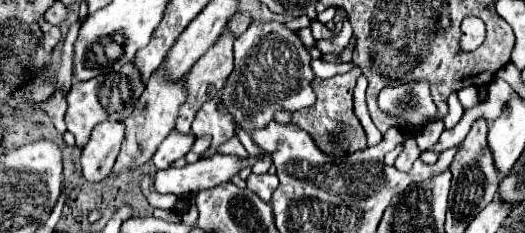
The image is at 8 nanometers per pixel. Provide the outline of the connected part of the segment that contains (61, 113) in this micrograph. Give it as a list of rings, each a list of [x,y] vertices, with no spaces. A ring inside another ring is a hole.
[[[55,87],[53,98],[43,103],[41,110],[47,112],[55,128],[58,129],[60,133],[63,134],[67,131],[64,119],[67,110],[67,101],[66,95],[63,94],[60,88]]]

